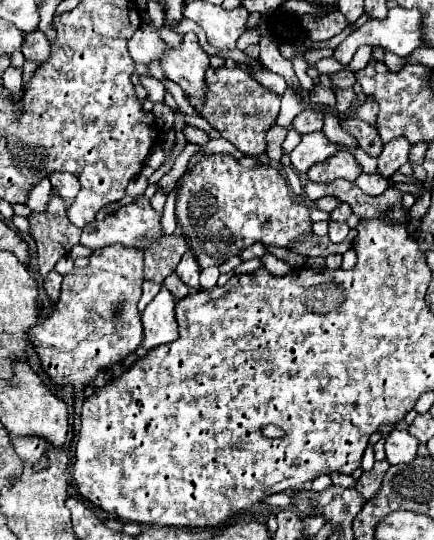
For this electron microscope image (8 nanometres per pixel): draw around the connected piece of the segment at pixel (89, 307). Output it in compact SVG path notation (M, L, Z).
M109 245L103 249L93 251L89 257L87 267L75 267L71 273L65 275L61 283L61 297L55 303L55 311L51 313L49 319L43 323L35 325L29 331L29 341L39 353L43 369L49 373L53 385L73 385L75 389L81 389L89 385L95 375L117 361L123 361L131 351L139 347L143 341L143 325L141 325L141 315L137 309L137 303L141 299L141 285L143 285L143 251L141 249L131 249L123 245Z

